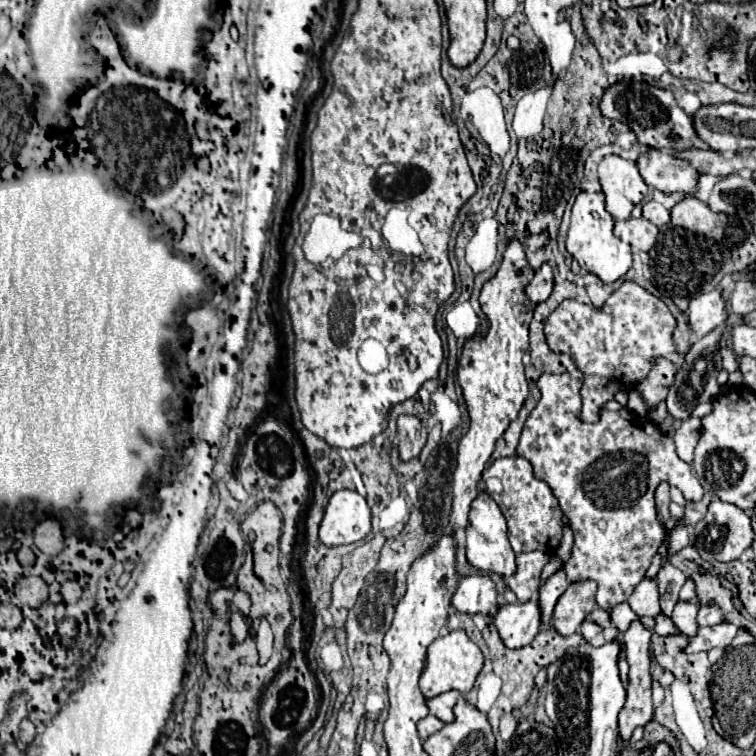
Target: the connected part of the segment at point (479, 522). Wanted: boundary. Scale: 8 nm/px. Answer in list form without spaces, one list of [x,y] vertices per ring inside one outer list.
[[[480,493],[472,505],[470,505],[470,515],[468,521],[472,525],[472,529],[476,533],[466,533],[466,557],[468,563],[474,569],[482,569],[482,571],[490,571],[496,573],[500,577],[510,577],[516,571],[516,555],[510,547],[508,535],[506,535],[506,519],[500,511],[500,507],[496,505],[496,501],[488,495],[488,493]]]

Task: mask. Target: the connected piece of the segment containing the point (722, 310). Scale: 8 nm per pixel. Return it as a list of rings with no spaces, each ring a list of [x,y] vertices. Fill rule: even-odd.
[[[720,289],[694,297],[688,305],[688,325],[692,335],[704,337],[728,317],[728,303],[720,299]]]

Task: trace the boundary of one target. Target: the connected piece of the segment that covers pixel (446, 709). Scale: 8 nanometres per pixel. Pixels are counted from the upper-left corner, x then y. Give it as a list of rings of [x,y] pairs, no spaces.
[[[446,691],[446,693],[442,693],[442,695],[436,695],[436,697],[428,699],[426,705],[428,705],[428,709],[430,709],[432,715],[436,715],[436,717],[438,717],[440,721],[444,721],[444,723],[450,723],[450,721],[454,719],[452,707],[456,705],[458,695],[460,695],[458,691]]]

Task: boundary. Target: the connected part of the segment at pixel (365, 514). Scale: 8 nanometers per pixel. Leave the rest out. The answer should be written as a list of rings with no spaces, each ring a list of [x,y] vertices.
[[[336,491],[320,523],[320,541],[328,547],[350,545],[370,535],[370,507],[358,491]]]

